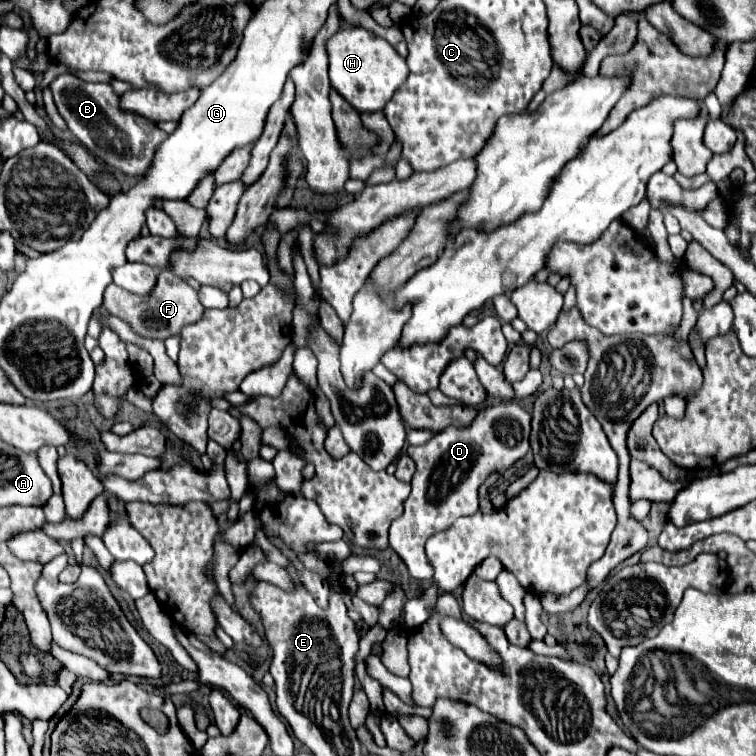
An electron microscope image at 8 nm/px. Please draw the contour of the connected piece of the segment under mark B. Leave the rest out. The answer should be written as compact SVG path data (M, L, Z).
M65 72L59 74L49 90L53 100L65 118L71 134L101 162L113 170L121 170L127 176L145 176L151 168L153 152L167 138L167 134L145 116L123 112L119 108L119 96L113 92L111 84L91 84Z

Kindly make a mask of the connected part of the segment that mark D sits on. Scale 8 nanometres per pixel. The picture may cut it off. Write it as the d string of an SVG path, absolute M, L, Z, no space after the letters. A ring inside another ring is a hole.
M497 404L483 408L467 428L445 428L423 446L409 446L417 470L411 480L411 494L405 512L393 520L389 530L391 548L403 558L417 580L431 580L433 568L425 554L425 544L435 532L445 532L457 518L471 516L479 510L479 486L493 470L505 470L521 460L529 450L531 414L519 404Z

